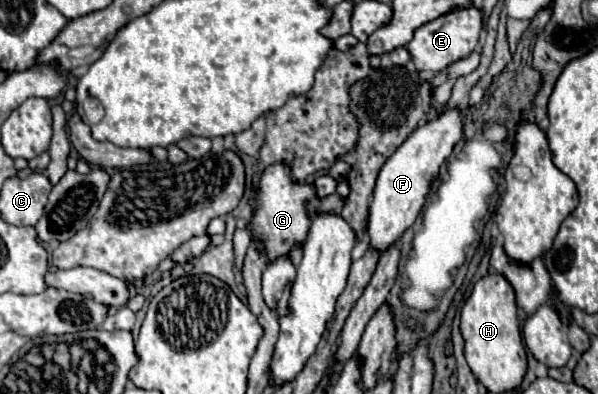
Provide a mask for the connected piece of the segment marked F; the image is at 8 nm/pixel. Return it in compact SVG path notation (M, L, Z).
M458 107L446 109L436 119L416 127L412 135L408 135L406 141L386 159L376 179L368 219L370 243L374 243L378 251L384 251L392 243L396 243L402 237L402 233L414 223L426 201L432 181L438 177L442 163L452 153L454 145L462 139L462 127L464 127L462 111Z

